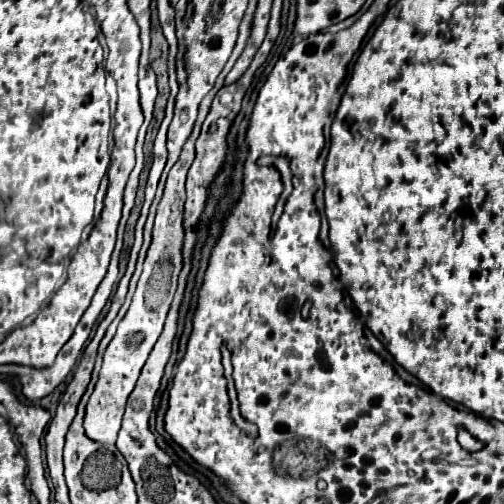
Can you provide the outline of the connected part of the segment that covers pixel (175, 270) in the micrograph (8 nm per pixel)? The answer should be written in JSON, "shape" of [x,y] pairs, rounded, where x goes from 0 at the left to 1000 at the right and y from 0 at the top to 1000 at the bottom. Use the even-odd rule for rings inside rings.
{"shape":[[[351,317],[347,329],[335,341],[331,365],[323,393],[312,409],[312,429],[308,429],[308,448],[304,448],[304,480],[292,496],[292,512],[284,524],[284,544],[276,552],[264,599],[240,635],[228,671],[212,687],[212,698],[204,706],[204,726],[196,738],[196,754],[188,762],[188,774],[177,790],[173,802],[173,821],[169,821],[169,857],[181,873],[208,877],[208,881],[228,881],[232,857],[240,849],[240,829],[248,817],[248,802],[256,782],[268,770],[268,758],[276,750],[276,738],[304,694],[319,655],[327,627],[335,619],[343,583],[351,575],[351,548],[363,532],[363,417],[367,417],[367,317]]]}

